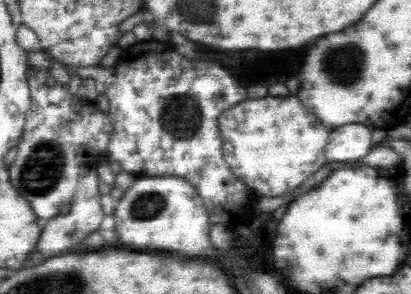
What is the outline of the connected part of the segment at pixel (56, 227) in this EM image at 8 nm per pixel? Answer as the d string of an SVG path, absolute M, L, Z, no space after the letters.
M88 167L81 173L77 184L77 191L70 200L71 207L65 216L55 216L42 230L40 239L37 243L36 251L42 253L46 259L48 257L56 257L62 251L74 251L74 247L78 247L88 235L99 230L104 212L102 212L102 204L100 191L98 190L99 177L95 167Z

